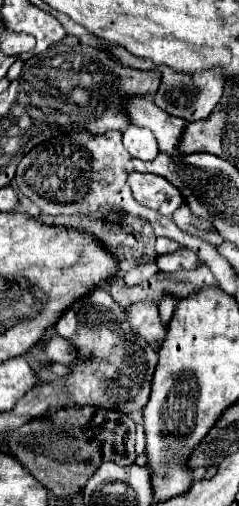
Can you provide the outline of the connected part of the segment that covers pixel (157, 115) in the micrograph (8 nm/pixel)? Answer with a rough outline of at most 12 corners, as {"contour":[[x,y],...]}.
{"contour":[[150,96],[122,108],[132,126],[152,130],[160,152],[176,146],[186,120],[160,110]]}

